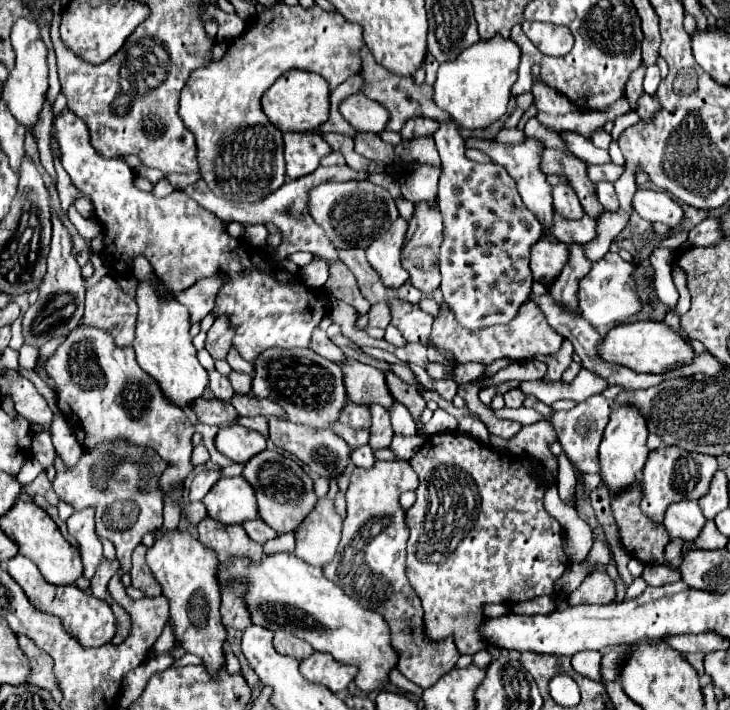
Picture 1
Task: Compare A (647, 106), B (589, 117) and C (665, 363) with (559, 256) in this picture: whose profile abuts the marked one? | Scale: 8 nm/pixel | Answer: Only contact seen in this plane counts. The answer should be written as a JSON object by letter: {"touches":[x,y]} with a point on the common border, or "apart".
{"A":"apart","B":"apart","C":"apart"}

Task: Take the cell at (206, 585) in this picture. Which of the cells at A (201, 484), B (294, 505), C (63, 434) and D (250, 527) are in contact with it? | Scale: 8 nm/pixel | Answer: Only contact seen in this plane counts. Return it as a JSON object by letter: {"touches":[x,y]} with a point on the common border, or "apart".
{"A":"apart","B":"apart","C":"apart","D":"apart"}

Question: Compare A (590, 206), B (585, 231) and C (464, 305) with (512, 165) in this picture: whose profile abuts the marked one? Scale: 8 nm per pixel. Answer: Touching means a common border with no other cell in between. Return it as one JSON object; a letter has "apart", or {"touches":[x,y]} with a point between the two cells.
{"A":{"touches":[540,163]},"B":{"touches":[552,219]},"C":{"touches":[517,190]}}

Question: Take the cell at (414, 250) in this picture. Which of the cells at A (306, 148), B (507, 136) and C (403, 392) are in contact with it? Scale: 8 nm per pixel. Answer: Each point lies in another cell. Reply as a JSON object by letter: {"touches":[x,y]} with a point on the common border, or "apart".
{"A":"apart","B":"apart","C":"apart"}

